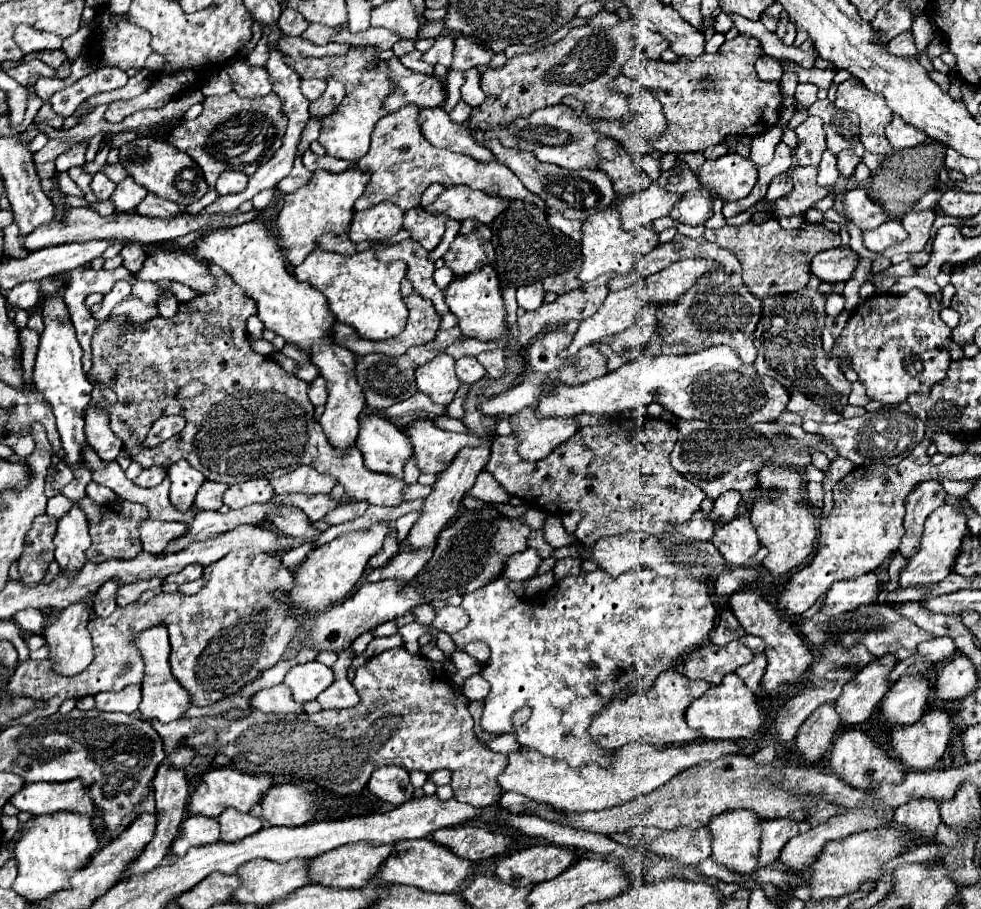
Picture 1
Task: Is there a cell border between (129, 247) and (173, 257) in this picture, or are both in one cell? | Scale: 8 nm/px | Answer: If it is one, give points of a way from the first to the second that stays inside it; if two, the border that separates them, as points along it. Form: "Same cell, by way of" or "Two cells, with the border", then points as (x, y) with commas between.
Two cells, with the border (135, 275), (138, 274), (140, 270), (142, 270), (145, 259), (147, 258), (147, 252)

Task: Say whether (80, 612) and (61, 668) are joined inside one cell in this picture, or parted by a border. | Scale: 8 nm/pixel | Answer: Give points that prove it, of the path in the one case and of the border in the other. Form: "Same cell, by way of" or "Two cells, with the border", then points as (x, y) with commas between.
Same cell, by way of (64, 641)

